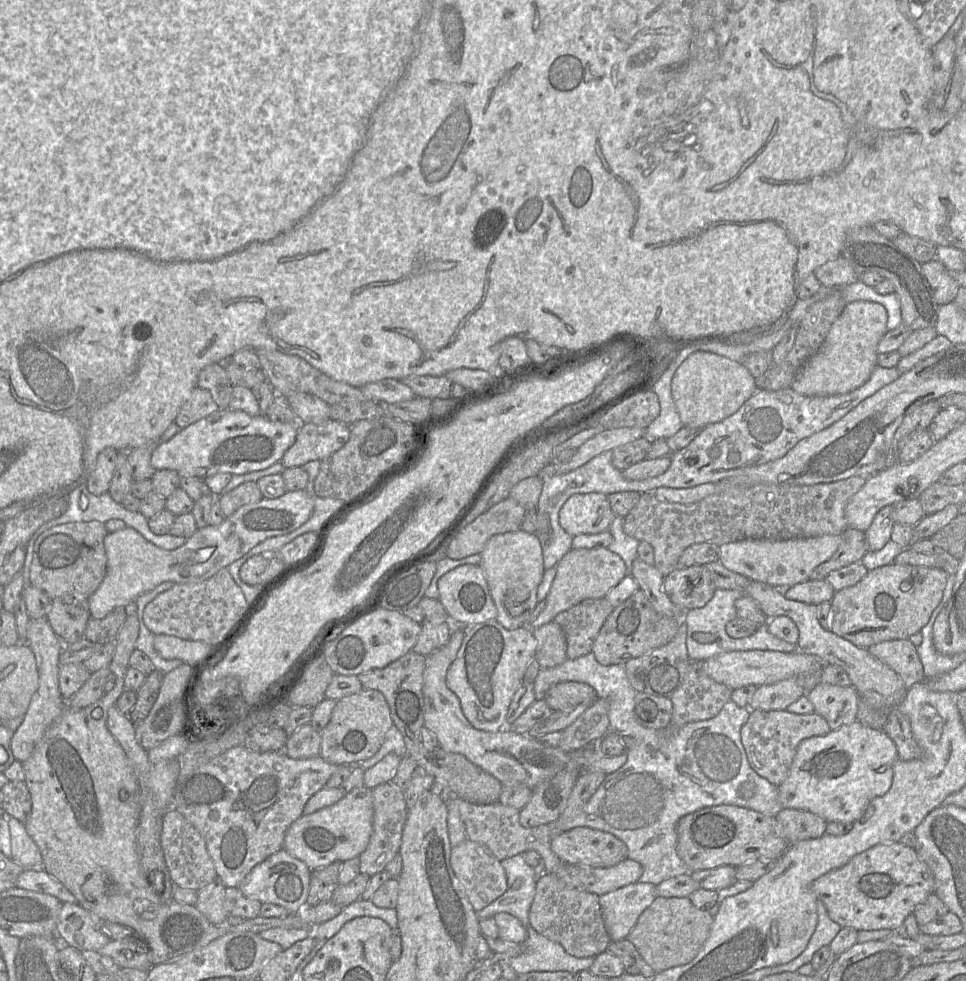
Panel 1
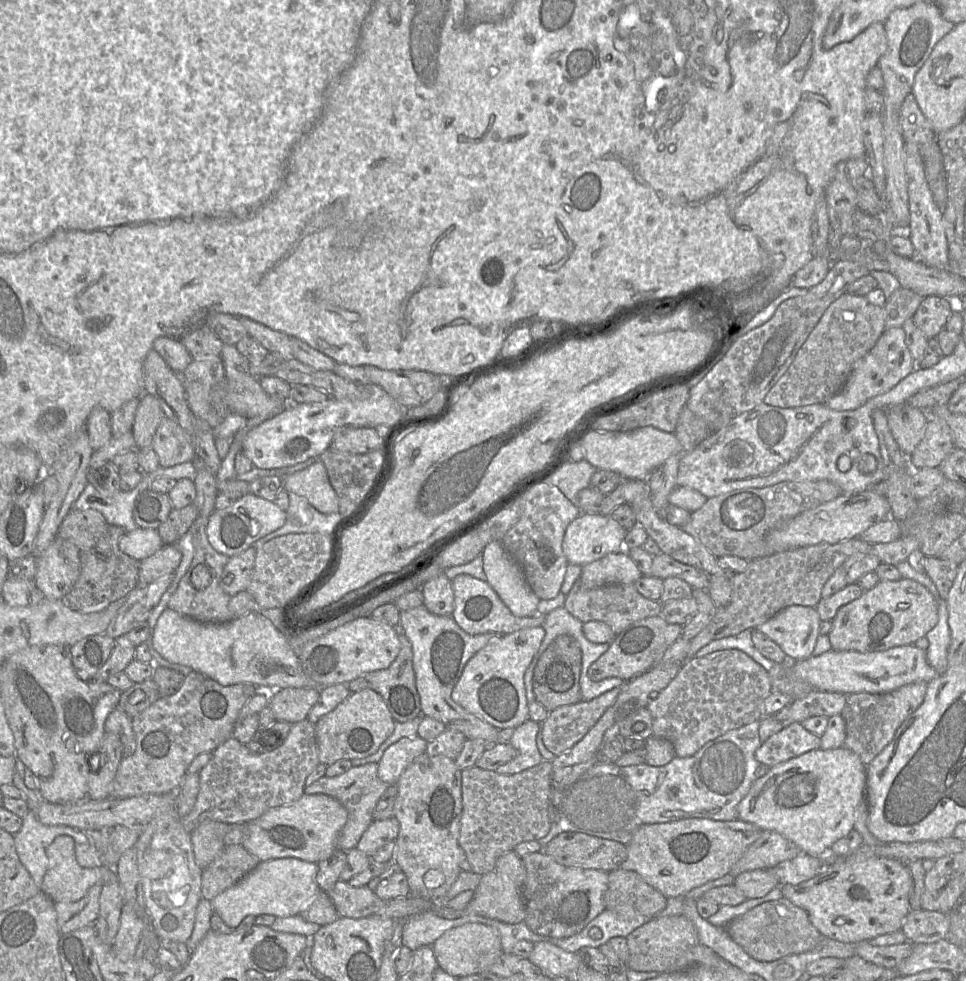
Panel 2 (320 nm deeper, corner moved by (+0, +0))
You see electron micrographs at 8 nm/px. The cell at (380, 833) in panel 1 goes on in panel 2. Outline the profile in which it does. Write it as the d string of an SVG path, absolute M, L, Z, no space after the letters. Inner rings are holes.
M392 816L384 820L373 820L357 843L356 849L371 856L383 845L395 841L399 833L399 822Z

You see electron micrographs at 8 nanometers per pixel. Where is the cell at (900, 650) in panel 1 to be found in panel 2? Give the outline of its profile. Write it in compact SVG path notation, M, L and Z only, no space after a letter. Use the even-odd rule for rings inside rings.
M919 681L888 693L860 692L848 695L841 713L846 724L844 746L856 753L867 766L889 744L901 724L923 703L927 684Z

